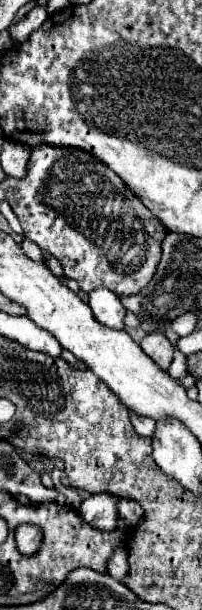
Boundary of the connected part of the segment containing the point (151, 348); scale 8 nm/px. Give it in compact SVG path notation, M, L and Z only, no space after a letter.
M148 333L140 347L144 349L144 353L162 369L168 371L170 363L172 363L172 355L174 355L174 347L172 343L166 339L164 333Z

